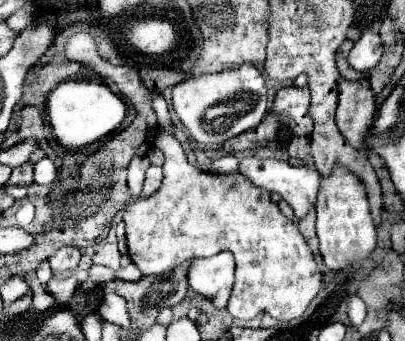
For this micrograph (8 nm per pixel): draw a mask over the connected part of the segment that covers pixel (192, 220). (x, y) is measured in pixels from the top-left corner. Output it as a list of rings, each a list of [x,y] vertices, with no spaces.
[[[159,132],[155,138],[155,146],[165,154],[163,184],[149,198],[133,198],[127,204],[123,218],[127,226],[129,258],[133,260],[133,264],[143,274],[163,274],[189,258],[203,258],[229,250],[233,252],[237,262],[237,280],[227,306],[233,318],[251,320],[261,312],[271,314],[275,320],[299,318],[307,310],[309,302],[317,296],[323,274],[297,224],[283,216],[279,206],[269,198],[267,190],[255,188],[245,176],[199,172],[185,160],[183,146],[175,136]]]

